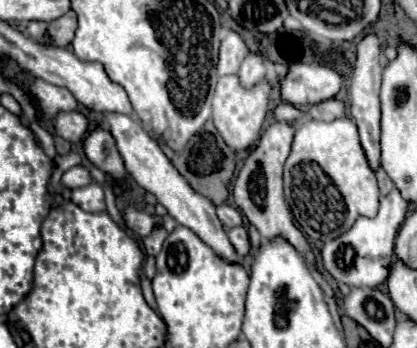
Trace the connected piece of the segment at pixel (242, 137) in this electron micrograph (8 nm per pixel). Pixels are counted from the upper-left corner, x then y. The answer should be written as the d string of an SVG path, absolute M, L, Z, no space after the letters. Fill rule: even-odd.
M226 75L218 79L214 101L212 101L212 121L220 131L220 135L224 137L224 141L234 151L246 151L258 139L268 109L268 93L270 93L270 85L266 79L252 89L244 89L236 75Z

